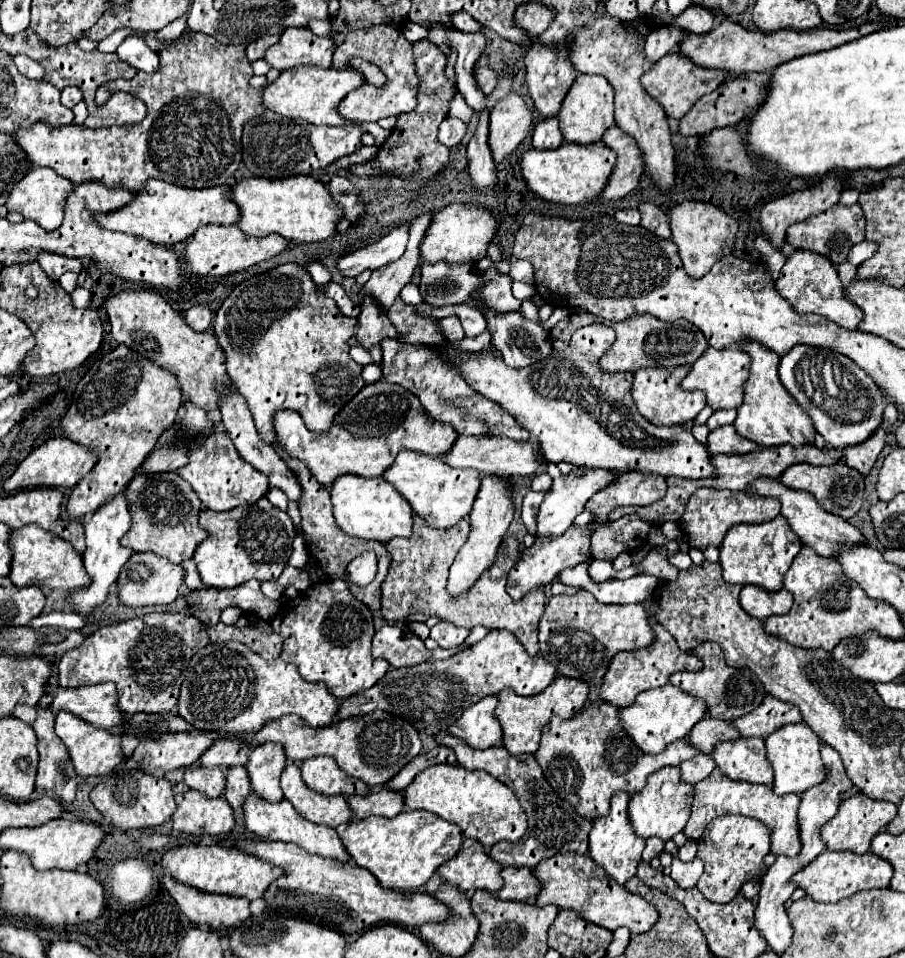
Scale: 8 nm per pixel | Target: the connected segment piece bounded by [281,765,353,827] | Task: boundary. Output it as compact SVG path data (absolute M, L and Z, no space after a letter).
M295 765L285 767L281 775L281 789L285 799L289 799L295 807L295 811L313 823L337 827L353 819L353 811L349 809L349 803L343 795L325 797L315 793L305 785L305 781L301 779L301 771Z

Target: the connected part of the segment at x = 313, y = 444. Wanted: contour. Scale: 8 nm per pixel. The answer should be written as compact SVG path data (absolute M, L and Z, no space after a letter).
M385 379L367 385L357 397L353 397L353 401L341 409L333 429L327 435L305 429L305 423L293 411L277 413L275 431L281 447L291 457L303 461L317 481L325 483L325 487L331 487L333 481L345 473L359 477L381 477L403 449L419 451L431 457L443 457L451 451L459 437L451 425L433 421L433 417L429 417L411 391L401 385L387 383Z

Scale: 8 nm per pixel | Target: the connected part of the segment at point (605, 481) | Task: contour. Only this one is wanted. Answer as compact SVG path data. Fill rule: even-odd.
M545 461L547 466L548 475L551 475L553 479L553 487L551 491L545 495L543 503L541 503L541 509L539 509L539 515L537 515L537 537L539 535L549 535L549 537L559 537L561 533L565 533L575 517L585 509L589 497L593 497L595 493L607 489L609 485L613 485L619 477L619 471L611 471L611 469L593 469L593 467L585 467L585 465L579 465L579 467L573 467L573 471L569 475L561 475L561 471L557 469L555 463Z

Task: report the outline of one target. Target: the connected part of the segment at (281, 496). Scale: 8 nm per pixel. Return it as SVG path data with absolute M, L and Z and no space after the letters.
M271 489L271 491L267 493L267 499L269 499L273 505L277 505L277 509L287 511L287 503L289 503L289 499L285 497L285 493L281 493L281 489Z

